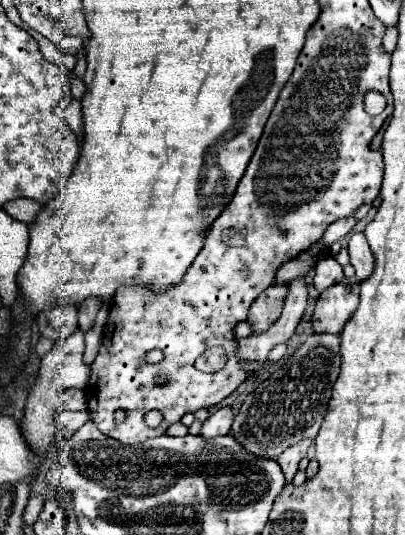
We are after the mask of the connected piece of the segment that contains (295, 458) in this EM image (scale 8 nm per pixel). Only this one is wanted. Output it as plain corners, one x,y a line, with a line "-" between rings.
302,440
302,442
298,442
296,446
286,448
284,454
276,460
276,462
280,464
280,470
282,470
284,476
286,476
286,484
292,482
294,474
298,472
298,462
302,460
302,456
306,456
310,444
312,444
312,440

